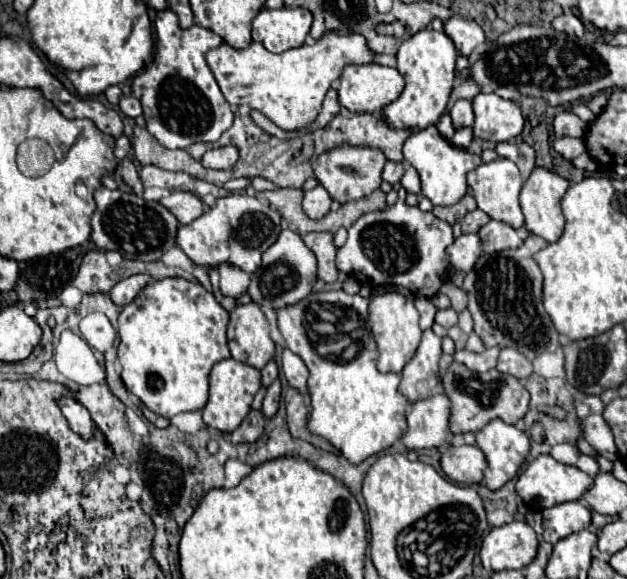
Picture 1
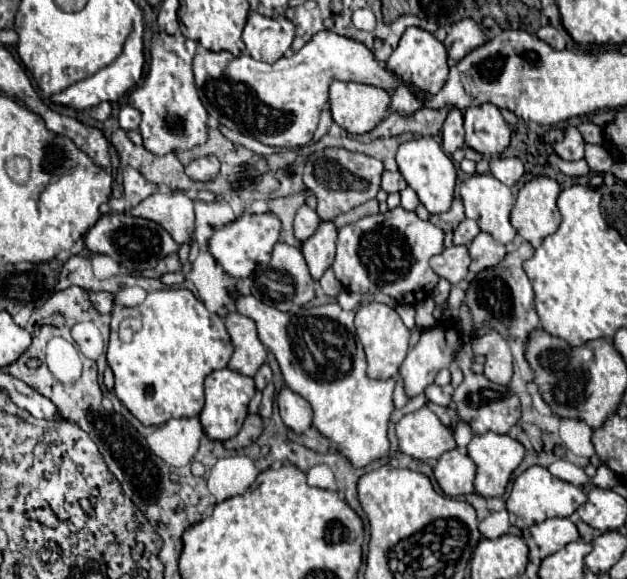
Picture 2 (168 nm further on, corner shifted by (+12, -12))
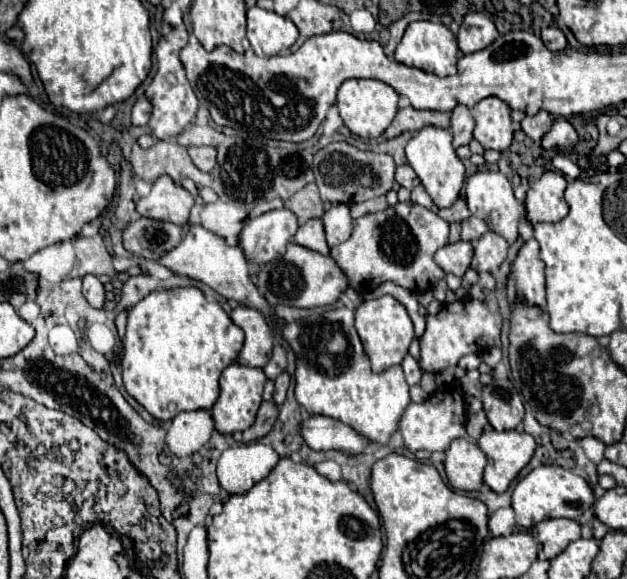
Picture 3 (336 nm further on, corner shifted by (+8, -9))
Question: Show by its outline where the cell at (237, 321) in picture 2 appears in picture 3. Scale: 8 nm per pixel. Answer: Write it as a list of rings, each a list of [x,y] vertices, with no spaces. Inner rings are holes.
[[[237,306],[231,312],[231,320],[245,332],[245,344],[239,352],[239,364],[263,368],[269,362],[273,348],[271,330],[263,314],[247,306]]]

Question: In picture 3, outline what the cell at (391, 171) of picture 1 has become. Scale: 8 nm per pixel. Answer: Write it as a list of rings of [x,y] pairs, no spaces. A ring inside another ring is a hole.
[[[403,164],[395,170],[395,182],[407,190],[413,190],[415,186],[419,186],[419,178],[409,164]]]

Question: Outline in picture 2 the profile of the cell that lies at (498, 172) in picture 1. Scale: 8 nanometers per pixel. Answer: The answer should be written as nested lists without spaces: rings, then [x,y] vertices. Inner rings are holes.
[[[491,173],[485,175],[471,175],[467,177],[461,185],[459,185],[459,193],[461,193],[461,201],[465,205],[465,215],[473,221],[477,221],[477,225],[481,227],[481,231],[489,233],[491,237],[495,237],[499,243],[507,245],[515,239],[517,231],[513,229],[513,225],[509,223],[509,215],[515,203],[515,197],[511,193],[511,189],[501,183],[497,177],[493,177]]]

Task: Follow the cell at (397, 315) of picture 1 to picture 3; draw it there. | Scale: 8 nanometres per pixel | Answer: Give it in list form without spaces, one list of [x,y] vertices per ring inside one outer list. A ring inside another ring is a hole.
[[[381,296],[381,298],[375,298],[375,300],[363,302],[355,312],[355,328],[361,336],[363,348],[369,356],[375,372],[383,372],[391,366],[401,364],[405,354],[409,352],[409,344],[415,336],[413,322],[411,322],[405,306],[399,304],[393,296]]]

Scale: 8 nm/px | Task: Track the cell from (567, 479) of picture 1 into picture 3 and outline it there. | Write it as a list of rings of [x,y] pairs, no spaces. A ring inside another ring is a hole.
[[[555,464],[531,470],[523,480],[517,482],[513,490],[513,510],[517,516],[517,524],[523,528],[533,528],[547,518],[577,518],[585,510],[589,510],[593,502],[595,496],[587,480],[573,470],[565,470]]]

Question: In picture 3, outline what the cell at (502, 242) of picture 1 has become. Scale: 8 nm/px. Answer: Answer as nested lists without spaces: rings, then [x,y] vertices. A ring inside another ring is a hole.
[[[487,232],[483,238],[473,242],[475,256],[471,262],[471,268],[477,272],[491,272],[501,266],[501,262],[507,258],[509,244],[495,232]]]

